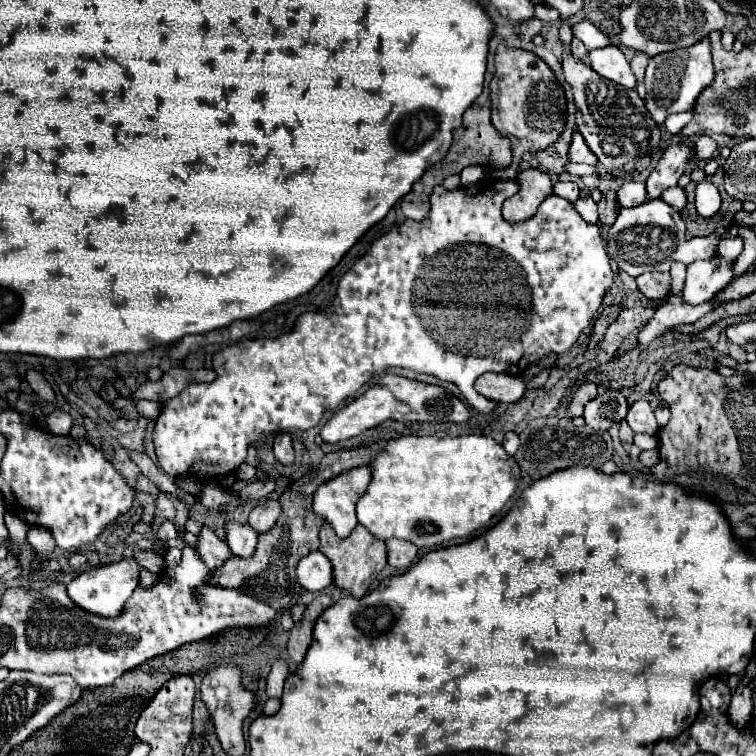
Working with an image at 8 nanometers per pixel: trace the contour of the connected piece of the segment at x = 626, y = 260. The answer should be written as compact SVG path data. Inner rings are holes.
M649 199L637 207L619 209L615 223L607 235L607 253L609 259L631 277L639 277L647 271L669 271L671 263L681 261L685 265L697 259L709 259L715 255L715 249L723 237L737 237L741 225L731 225L706 237L695 237L693 241L685 239L685 221L681 215L661 199Z

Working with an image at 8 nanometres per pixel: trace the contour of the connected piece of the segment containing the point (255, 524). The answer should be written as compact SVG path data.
M263 499L257 503L257 507L251 511L249 515L249 525L257 531L257 533L263 533L263 531L269 531L275 521L279 519L281 515L281 505L279 501L273 501L273 499Z

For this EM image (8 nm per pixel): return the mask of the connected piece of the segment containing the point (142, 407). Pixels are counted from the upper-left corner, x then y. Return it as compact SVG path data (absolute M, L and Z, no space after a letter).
M137 401L137 411L141 417L147 417L147 419L157 419L157 415L161 413L161 405L155 403L155 401Z

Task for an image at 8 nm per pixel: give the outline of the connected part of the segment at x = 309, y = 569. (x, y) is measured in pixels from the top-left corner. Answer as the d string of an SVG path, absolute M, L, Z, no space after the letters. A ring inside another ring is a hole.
M313 551L297 565L297 581L303 591L321 591L333 583L331 561L321 553Z

